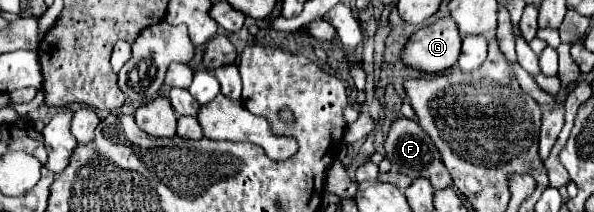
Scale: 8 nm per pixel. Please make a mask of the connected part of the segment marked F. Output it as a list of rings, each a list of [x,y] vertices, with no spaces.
[[[400,117],[398,121],[394,121],[394,125],[390,127],[388,137],[384,141],[384,149],[386,149],[386,157],[390,159],[390,163],[400,173],[410,175],[412,179],[426,177],[426,179],[430,179],[430,183],[432,183],[434,189],[446,189],[446,187],[452,185],[452,177],[446,171],[444,163],[442,163],[442,159],[438,155],[438,149],[434,147],[432,139],[422,131],[422,127],[416,121],[410,121],[410,119],[404,119],[404,117]]]

